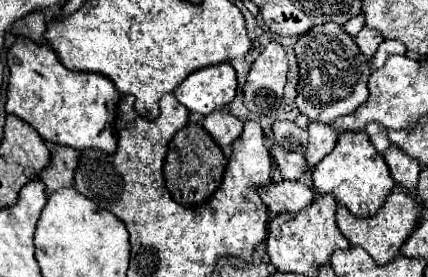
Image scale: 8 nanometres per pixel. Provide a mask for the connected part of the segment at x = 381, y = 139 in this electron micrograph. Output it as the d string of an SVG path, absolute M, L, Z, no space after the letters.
M368 124L368 128L364 128L364 132L370 136L370 140L378 152L384 152L390 146L388 132L386 132L386 128L380 128L380 124Z

